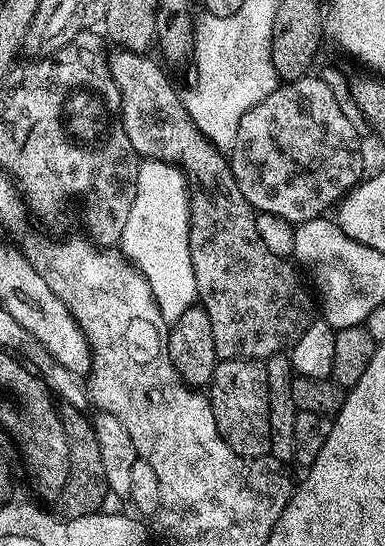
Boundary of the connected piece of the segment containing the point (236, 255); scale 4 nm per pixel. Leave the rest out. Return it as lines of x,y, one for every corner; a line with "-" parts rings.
121,49
113,53
115,55
111,54
108,62
118,91
122,94
120,118
128,133
128,141
132,141
132,149
143,152
148,161
177,167
186,179
190,193
188,245
192,273
196,277
197,302
208,313
208,321
212,321
212,345
216,345
219,360
265,361
277,351
286,351
312,321
310,295
298,280
299,272
295,264
289,258
268,253
260,232
256,230
256,212
244,193
240,193
240,185
232,173
229,158
192,121
183,96
178,96
177,89
166,76
166,67
157,58
149,59
151,56
146,53

